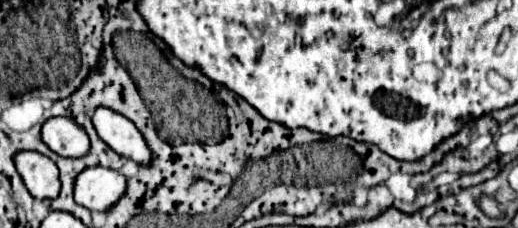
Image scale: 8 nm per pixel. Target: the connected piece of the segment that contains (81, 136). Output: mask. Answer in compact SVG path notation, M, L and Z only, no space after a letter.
M52 117L42 127L42 141L62 157L84 157L88 153L88 135L84 127L76 125L76 121L68 117Z

